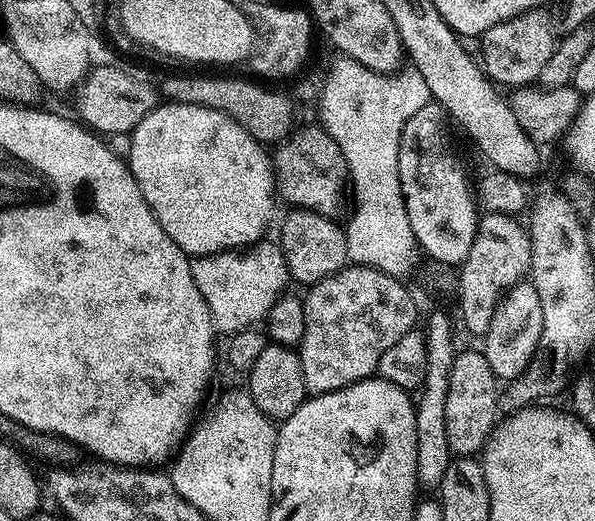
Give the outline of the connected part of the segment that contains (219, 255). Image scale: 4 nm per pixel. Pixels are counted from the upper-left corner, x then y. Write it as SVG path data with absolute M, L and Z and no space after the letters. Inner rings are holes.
M266 243L251 244L245 250L217 252L215 256L191 259L190 269L196 290L200 290L219 333L233 334L265 321L270 307L287 291L290 272L286 268L282 249L277 243Z

